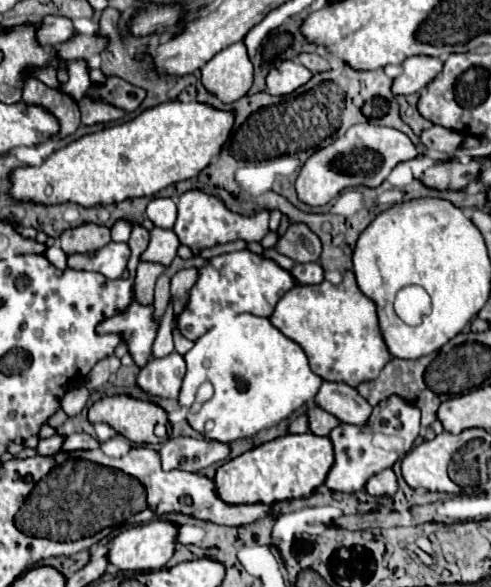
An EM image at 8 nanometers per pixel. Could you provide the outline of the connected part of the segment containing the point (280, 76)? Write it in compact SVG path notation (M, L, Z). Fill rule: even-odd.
M282 61L278 67L272 67L268 77L266 77L266 85L268 85L268 93L270 95L288 95L292 91L296 91L298 87L306 85L306 81L310 81L312 73L296 63L296 61Z

